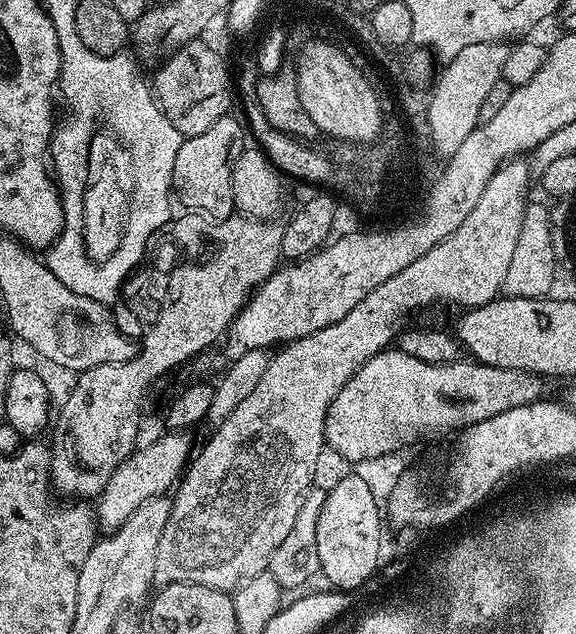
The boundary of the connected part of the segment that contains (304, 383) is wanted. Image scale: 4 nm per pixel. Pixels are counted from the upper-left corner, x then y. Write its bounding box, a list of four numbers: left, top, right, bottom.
[154,159,533,591]

